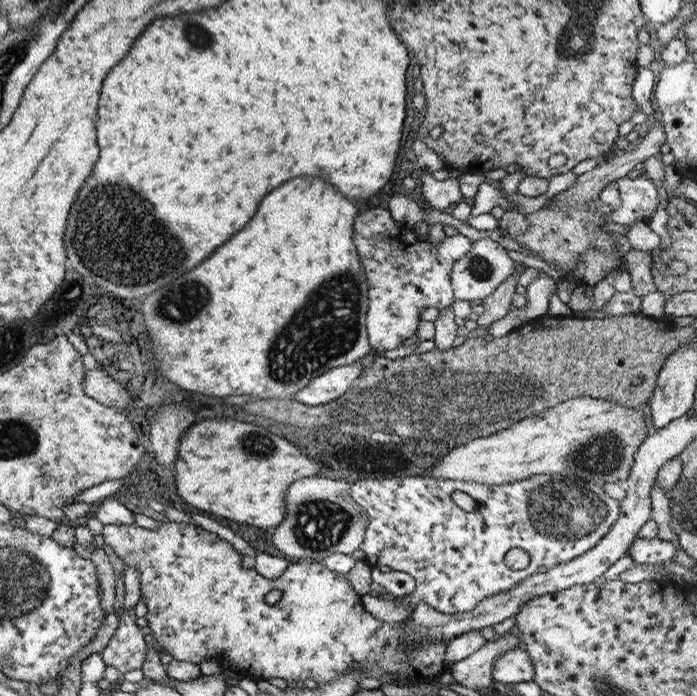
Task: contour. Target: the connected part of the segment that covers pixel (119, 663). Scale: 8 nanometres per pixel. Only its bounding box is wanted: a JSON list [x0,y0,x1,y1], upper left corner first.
[100,608,147,676]

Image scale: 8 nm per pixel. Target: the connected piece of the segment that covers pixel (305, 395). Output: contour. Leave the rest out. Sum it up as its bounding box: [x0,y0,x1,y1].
[292,360,362,406]

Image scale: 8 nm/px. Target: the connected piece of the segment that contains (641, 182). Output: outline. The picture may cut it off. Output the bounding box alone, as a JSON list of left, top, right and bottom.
[607,173,659,225]

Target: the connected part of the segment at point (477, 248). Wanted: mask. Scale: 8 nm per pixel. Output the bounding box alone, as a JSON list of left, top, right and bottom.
[452,238,516,301]

